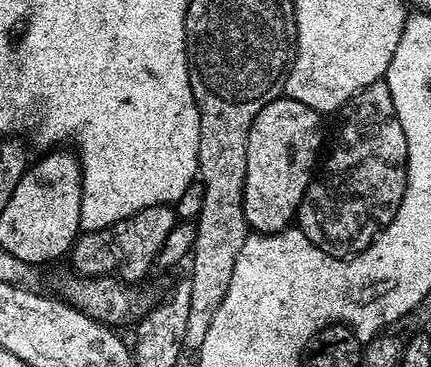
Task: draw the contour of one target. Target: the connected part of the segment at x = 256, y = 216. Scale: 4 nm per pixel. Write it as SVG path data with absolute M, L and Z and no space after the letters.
M281 96L253 120L245 152L243 215L256 234L280 234L296 221L299 205L317 170L315 153L323 142L320 111L297 100Z

